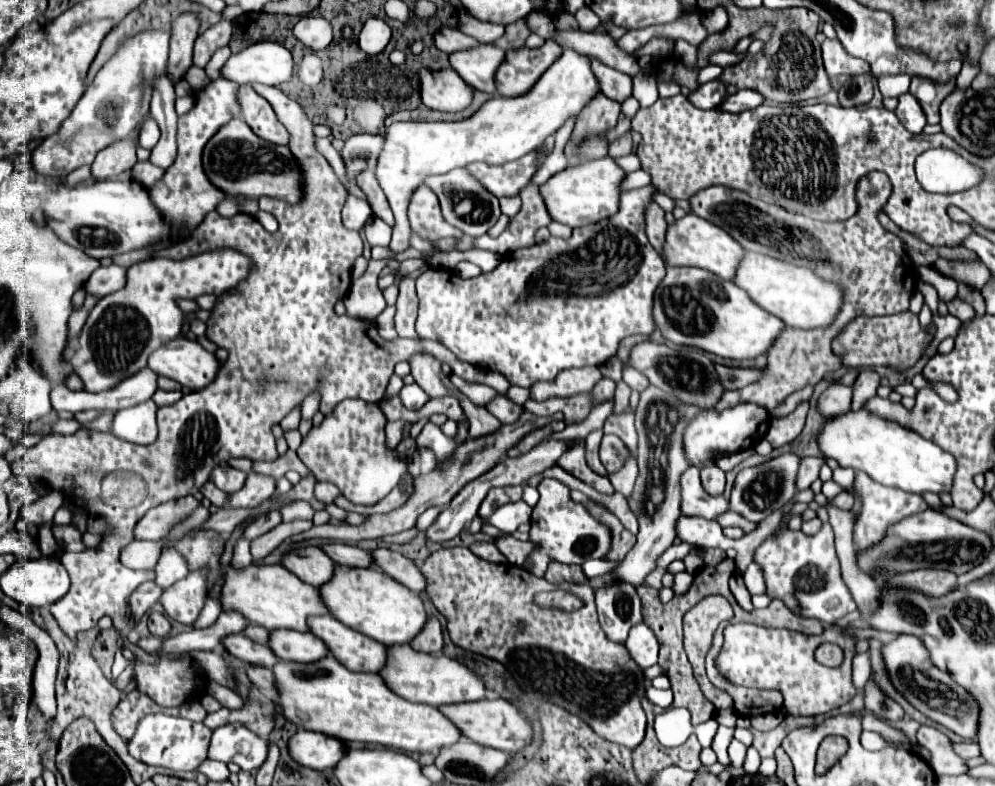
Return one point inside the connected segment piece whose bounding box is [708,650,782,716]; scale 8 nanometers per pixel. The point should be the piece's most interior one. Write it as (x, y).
(747, 701)

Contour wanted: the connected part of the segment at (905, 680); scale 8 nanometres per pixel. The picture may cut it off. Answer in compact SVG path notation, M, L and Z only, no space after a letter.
M900 634L896 640L882 644L882 660L886 666L886 672L894 684L894 688L924 716L930 720L942 724L944 728L956 732L962 738L976 738L976 724L978 724L978 708L974 706L974 698L958 686L950 674L938 670L932 662L930 656L926 654L926 648L922 642L914 636Z

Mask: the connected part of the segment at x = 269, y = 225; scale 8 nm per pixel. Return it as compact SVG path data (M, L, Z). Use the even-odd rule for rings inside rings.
M258 210L256 212L256 220L264 226L264 230L268 230L268 232L276 232L278 230L278 222L272 218L272 214L268 214L268 212L262 212L262 210Z

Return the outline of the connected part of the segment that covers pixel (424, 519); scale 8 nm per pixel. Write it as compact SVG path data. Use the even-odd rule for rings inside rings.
M436 506L436 508L428 508L428 510L418 518L416 526L418 526L420 530L426 530L426 528L438 518L438 514L440 514L440 508L438 508L438 506Z

